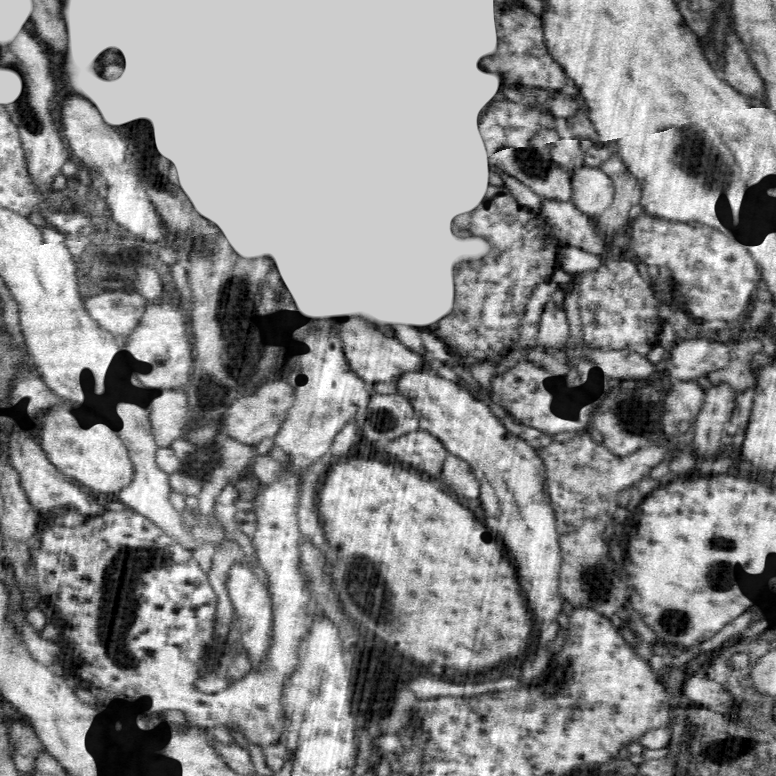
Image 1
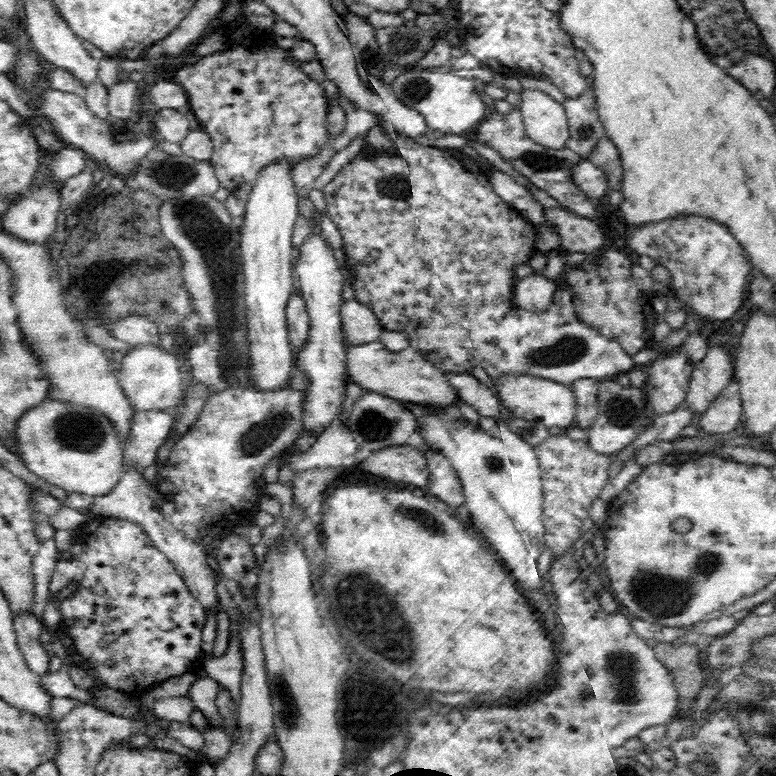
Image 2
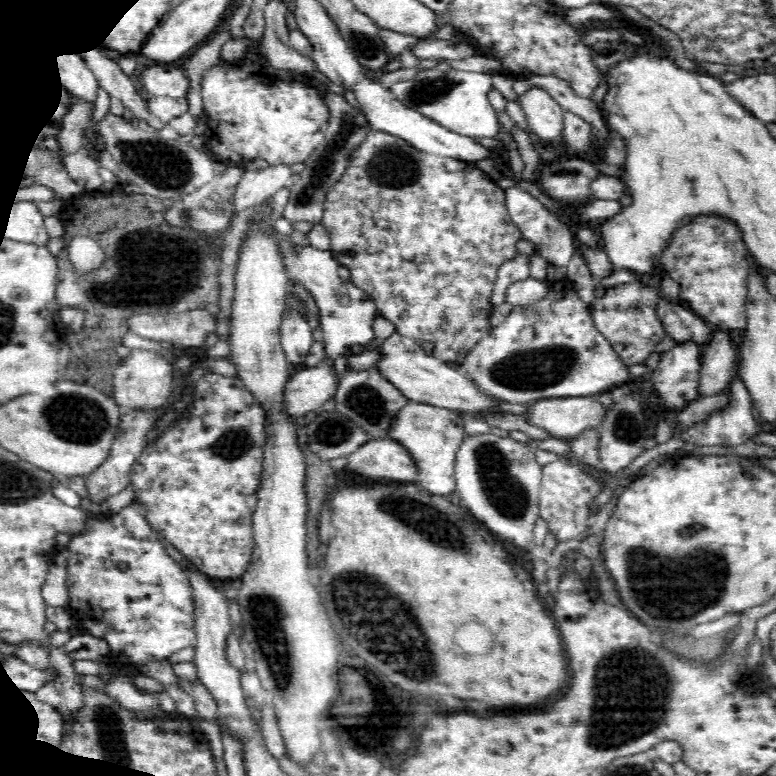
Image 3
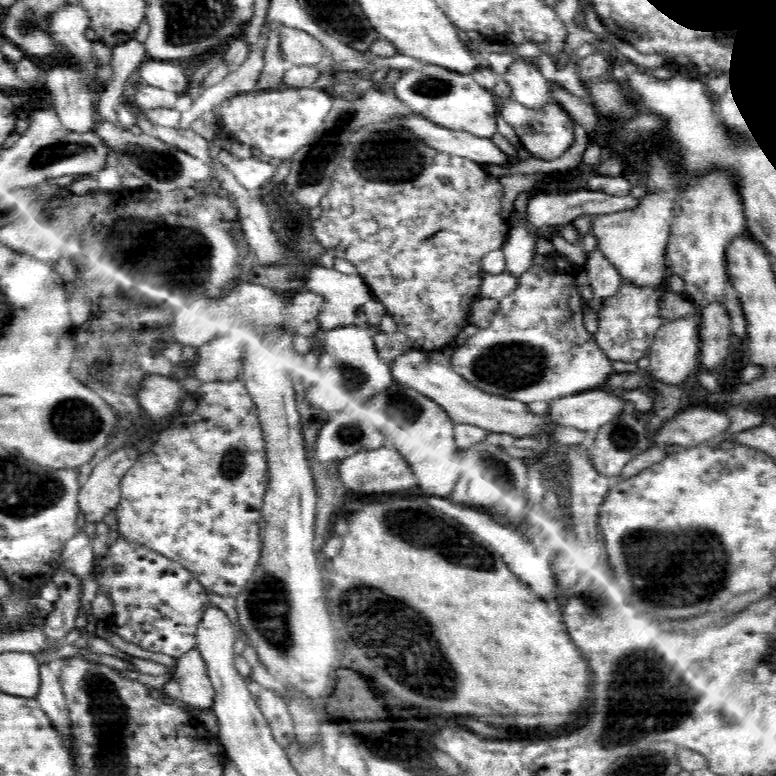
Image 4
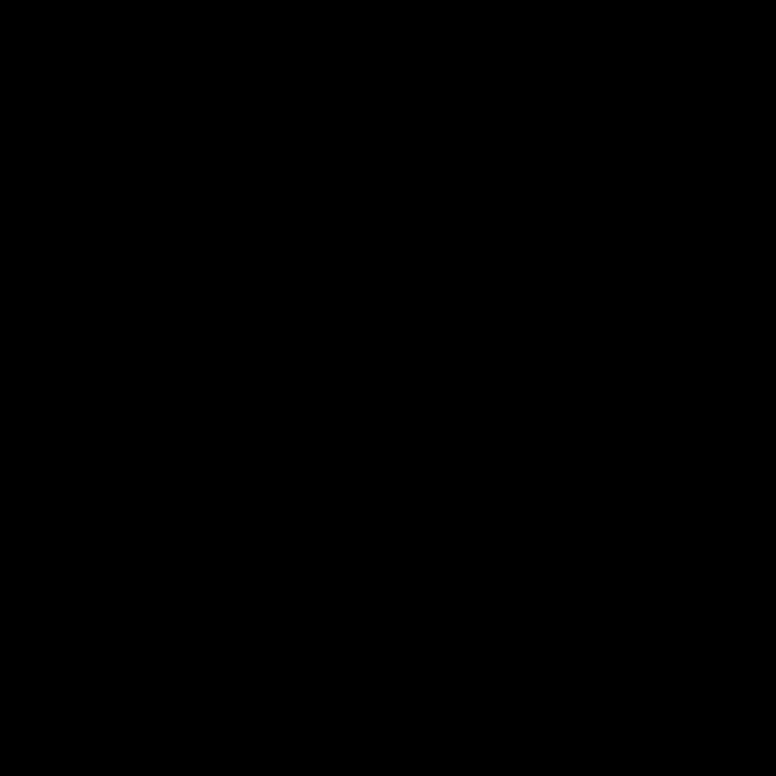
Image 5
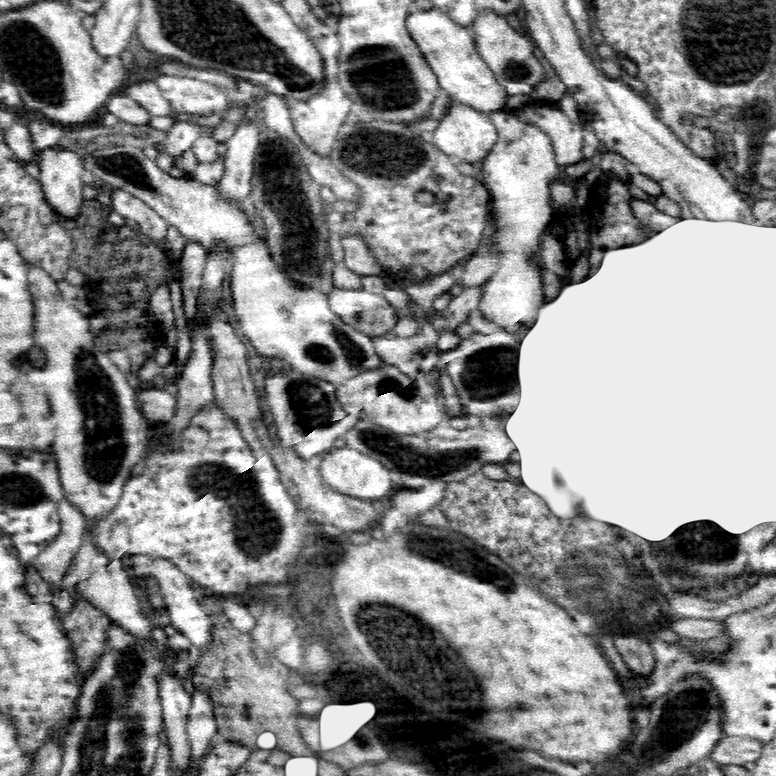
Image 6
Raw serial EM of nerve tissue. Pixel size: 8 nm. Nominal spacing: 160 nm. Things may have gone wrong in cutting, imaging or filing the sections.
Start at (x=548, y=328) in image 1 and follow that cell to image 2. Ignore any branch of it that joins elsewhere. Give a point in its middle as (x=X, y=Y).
(x=533, y=292)

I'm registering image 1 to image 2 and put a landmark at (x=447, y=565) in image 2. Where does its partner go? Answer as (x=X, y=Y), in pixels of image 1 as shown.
(x=452, y=554)

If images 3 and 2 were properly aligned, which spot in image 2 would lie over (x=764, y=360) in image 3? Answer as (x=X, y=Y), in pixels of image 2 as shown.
(x=760, y=350)

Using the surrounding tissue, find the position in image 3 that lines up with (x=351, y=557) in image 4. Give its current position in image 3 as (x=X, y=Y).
(x=346, y=553)

